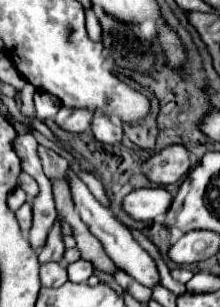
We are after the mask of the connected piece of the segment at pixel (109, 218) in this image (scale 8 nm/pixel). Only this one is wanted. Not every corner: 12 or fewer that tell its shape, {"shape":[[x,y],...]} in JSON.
{"shape":[[70,170],[82,222],[118,268],[160,284],[152,256]]}

